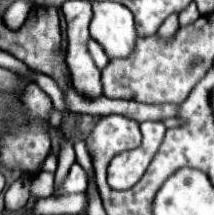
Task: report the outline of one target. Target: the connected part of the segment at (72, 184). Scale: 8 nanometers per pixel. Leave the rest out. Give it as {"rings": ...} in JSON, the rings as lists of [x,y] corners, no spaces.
{"rings":[[[75,163],[71,167],[65,183],[63,183],[61,193],[63,195],[65,193],[85,193],[85,189],[87,189],[87,173],[85,173],[85,169],[79,163]]]}

